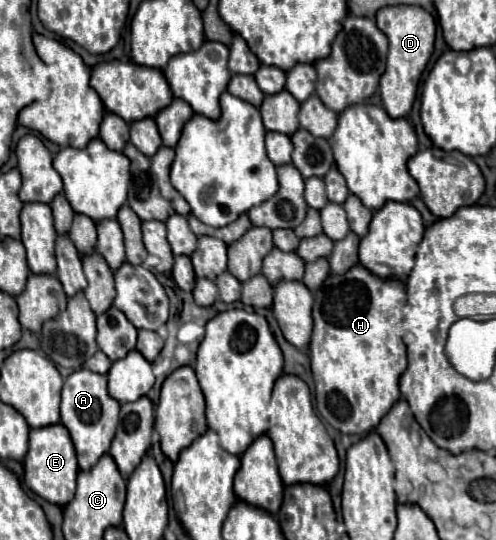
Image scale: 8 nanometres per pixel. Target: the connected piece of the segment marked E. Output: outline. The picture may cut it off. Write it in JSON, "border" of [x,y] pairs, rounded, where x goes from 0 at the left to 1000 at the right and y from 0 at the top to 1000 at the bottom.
{"border":[[[121,783],[101,791],[81,791],[60,798],[60,828],[48,850],[48,894],[56,906],[65,906],[77,920],[93,924],[97,931],[129,939],[153,909],[153,880],[157,880],[157,857],[153,857],[153,835],[141,813],[141,802]]]}

